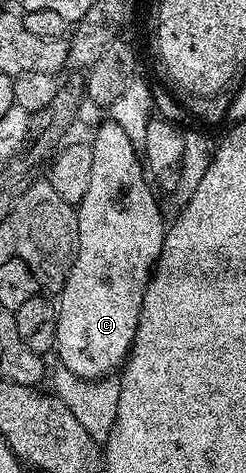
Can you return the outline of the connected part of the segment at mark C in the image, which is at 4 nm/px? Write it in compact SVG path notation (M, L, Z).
M105 120L91 137L91 145L91 185L87 187L87 196L83 196L77 206L77 255L57 302L55 354L61 357L60 363L65 368L81 379L104 379L113 374L112 370L117 372L124 367L129 349L133 347L145 289L155 273L157 259L161 257L167 218L161 215L161 206L153 195L154 187L145 183L147 170L139 157L138 147L119 124Z

